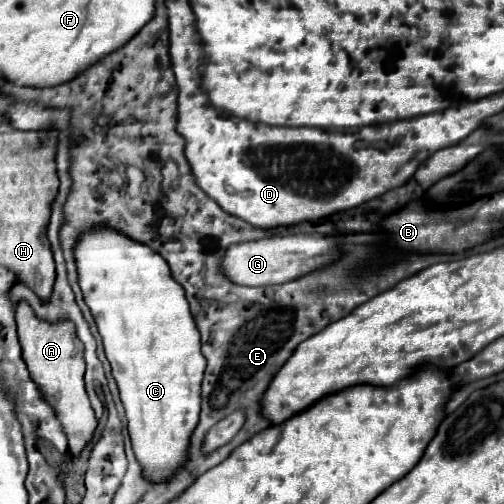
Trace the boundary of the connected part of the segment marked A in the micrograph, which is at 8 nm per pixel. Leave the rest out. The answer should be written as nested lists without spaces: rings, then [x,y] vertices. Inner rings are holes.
[[[19,302],[15,310],[17,320],[17,332],[23,348],[23,360],[29,366],[31,378],[41,386],[47,402],[55,408],[59,422],[63,424],[67,438],[69,438],[69,450],[73,454],[79,454],[85,444],[91,440],[93,430],[97,426],[93,408],[89,404],[87,392],[85,392],[85,360],[83,360],[83,344],[75,334],[75,324],[71,320],[63,320],[57,324],[51,324],[47,320],[41,320],[29,304]]]

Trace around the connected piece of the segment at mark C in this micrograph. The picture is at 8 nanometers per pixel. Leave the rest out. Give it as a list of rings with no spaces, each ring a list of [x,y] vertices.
[[[93,228],[93,232],[85,232],[85,236],[81,236],[77,242],[75,260],[79,286],[99,326],[105,354],[111,362],[113,378],[117,380],[121,392],[135,456],[145,468],[143,472],[149,476],[149,480],[165,482],[167,476],[171,476],[177,466],[187,460],[189,438],[199,420],[201,380],[205,372],[205,356],[201,354],[199,332],[189,312],[185,292],[171,278],[169,266],[161,256],[157,256],[157,252],[111,228]]]

